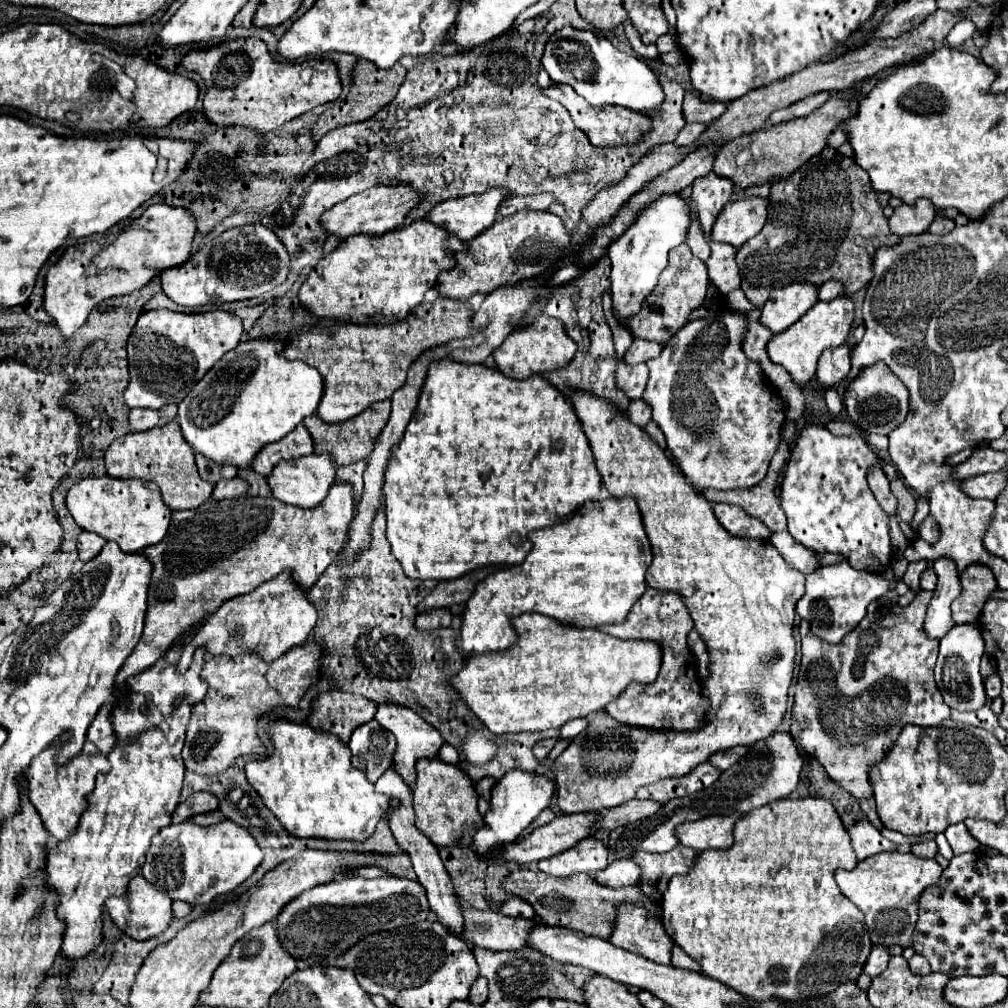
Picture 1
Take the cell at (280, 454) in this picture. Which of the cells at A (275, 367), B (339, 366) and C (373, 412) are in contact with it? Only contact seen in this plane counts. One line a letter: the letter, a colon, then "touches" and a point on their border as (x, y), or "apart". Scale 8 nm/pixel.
A: touches (273, 442)
B: apart
C: touches (310, 436)

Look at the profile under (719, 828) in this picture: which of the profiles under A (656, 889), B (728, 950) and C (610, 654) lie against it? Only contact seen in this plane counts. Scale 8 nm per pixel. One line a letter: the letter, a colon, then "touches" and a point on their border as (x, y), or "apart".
A: touches (689, 847)
B: touches (725, 848)
C: apart

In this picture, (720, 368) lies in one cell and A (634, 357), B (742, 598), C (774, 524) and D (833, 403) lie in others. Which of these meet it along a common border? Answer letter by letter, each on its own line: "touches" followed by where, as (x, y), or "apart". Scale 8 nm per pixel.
A: touches (657, 356)
B: touches (682, 472)
C: touches (749, 486)
D: apart

